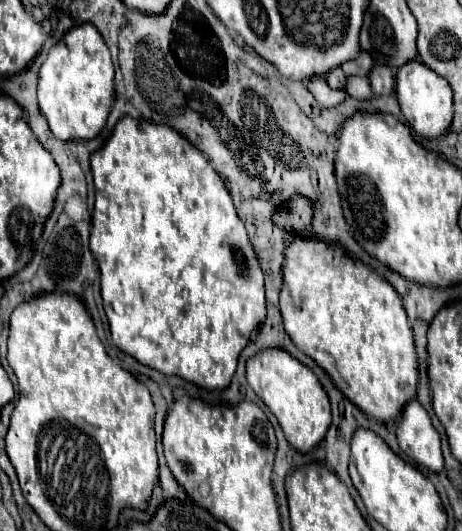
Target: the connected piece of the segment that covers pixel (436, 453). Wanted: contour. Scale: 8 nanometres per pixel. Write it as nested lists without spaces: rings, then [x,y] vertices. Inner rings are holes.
[[[409,402],[397,426],[397,442],[401,450],[415,460],[415,464],[427,468],[429,472],[441,472],[443,454],[441,454],[441,438],[427,414],[427,410],[417,402]]]

